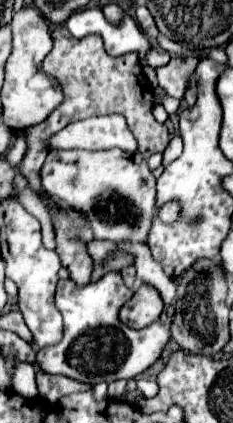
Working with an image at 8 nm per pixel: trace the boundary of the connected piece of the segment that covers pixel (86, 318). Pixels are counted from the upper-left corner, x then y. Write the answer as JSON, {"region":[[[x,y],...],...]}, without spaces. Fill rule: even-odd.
{"region":[[[116,270],[106,272],[98,282],[86,284],[86,286],[78,286],[72,280],[60,280],[58,288],[56,288],[56,308],[60,310],[60,314],[64,318],[64,336],[58,344],[44,346],[38,350],[38,354],[36,354],[38,368],[42,368],[48,374],[68,376],[68,378],[78,380],[88,386],[94,386],[100,382],[114,382],[120,378],[128,380],[132,376],[142,374],[146,368],[150,368],[158,360],[160,352],[164,350],[164,346],[168,342],[168,326],[154,322],[154,326],[150,326],[146,330],[128,328],[124,322],[120,322],[118,312],[130,298],[132,298],[132,290],[126,288],[122,274]]]}

